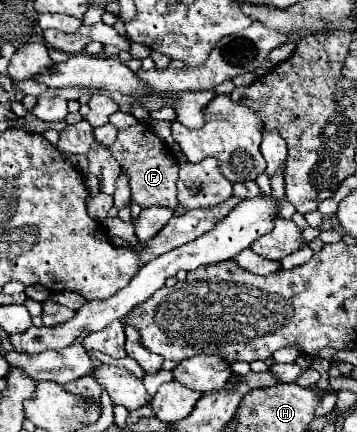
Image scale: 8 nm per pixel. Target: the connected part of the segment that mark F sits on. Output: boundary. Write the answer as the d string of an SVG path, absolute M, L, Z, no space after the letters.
M139 122L129 128L121 128L117 140L109 146L111 154L119 160L121 168L129 174L131 200L141 204L141 208L149 206L177 206L177 170L179 162L173 152L149 130L147 124Z

